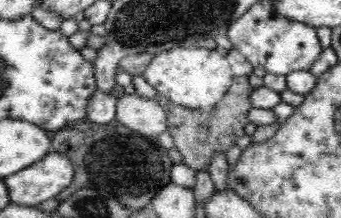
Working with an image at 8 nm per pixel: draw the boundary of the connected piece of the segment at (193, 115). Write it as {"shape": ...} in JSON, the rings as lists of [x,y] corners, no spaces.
{"shape":[[[238,76],[232,81],[229,91],[222,100],[211,107],[177,107],[171,103],[171,99],[160,96],[157,102],[166,112],[167,130],[174,138],[174,144],[181,153],[182,162],[195,172],[208,171],[209,164],[213,164],[213,156],[229,156],[229,148],[233,148],[237,140],[241,140],[241,136],[249,135],[249,128],[254,129],[248,119],[248,112],[253,108],[249,103],[249,96],[253,92],[248,76]]]}

